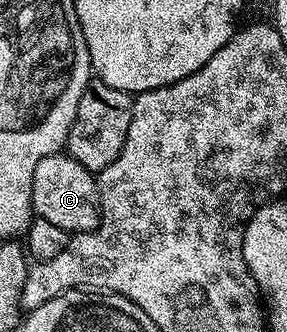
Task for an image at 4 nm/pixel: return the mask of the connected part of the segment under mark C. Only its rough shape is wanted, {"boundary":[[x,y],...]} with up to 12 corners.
{"boundary":[[60,151],[33,171],[31,208],[67,232],[99,226],[96,178]]}

